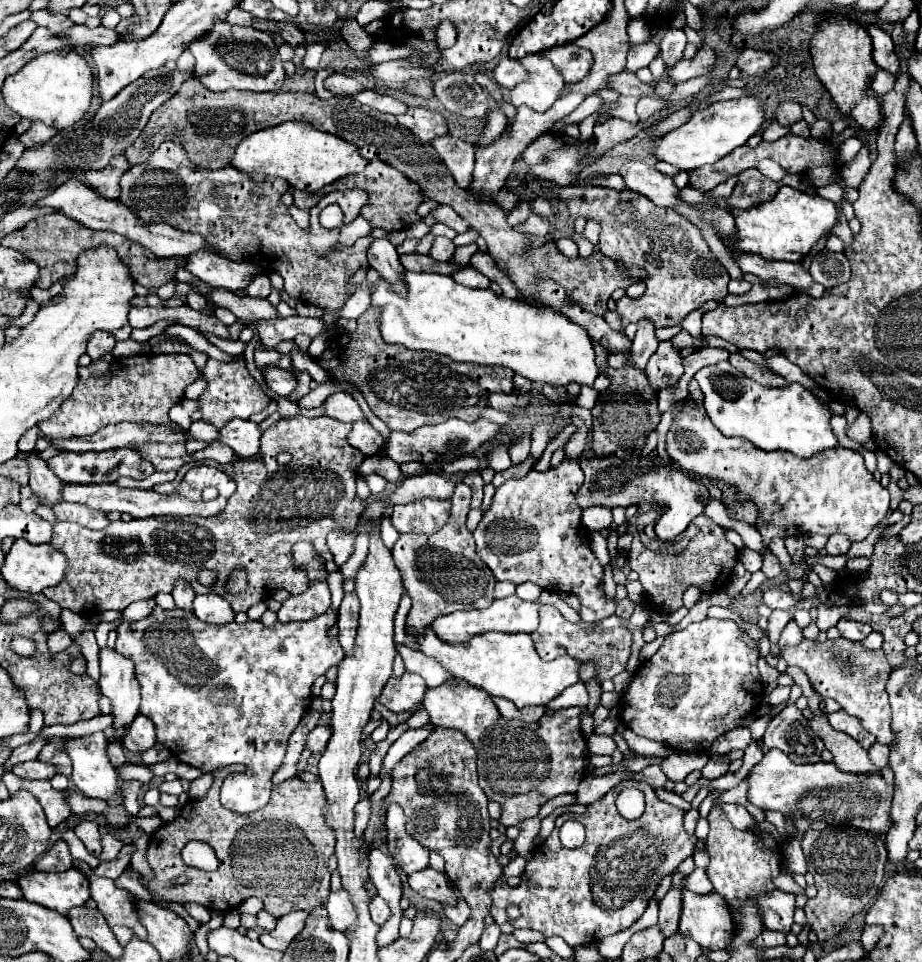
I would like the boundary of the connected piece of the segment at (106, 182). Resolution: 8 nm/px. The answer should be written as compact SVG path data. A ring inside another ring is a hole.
M114 155L104 169L88 171L86 181L98 195L106 199L116 199L118 197L118 179L122 177L122 171L126 171L126 167L128 167L126 155Z

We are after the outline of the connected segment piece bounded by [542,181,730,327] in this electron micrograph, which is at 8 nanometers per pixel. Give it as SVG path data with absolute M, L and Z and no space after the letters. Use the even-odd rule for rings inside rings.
M542 181L546 195L560 199L570 209L570 219L578 217L592 219L600 225L600 251L614 259L622 261L624 267L640 267L648 273L644 281L646 293L638 298L624 296L618 301L618 313L622 323L650 319L656 327L678 325L690 311L698 309L702 303L714 299L722 301L728 295L728 271L726 267L710 253L708 243L702 239L700 229L694 227L684 217L660 209L644 195L624 189L606 189L606 187L560 187L550 181ZM674 219L680 219L680 225L674 225Z

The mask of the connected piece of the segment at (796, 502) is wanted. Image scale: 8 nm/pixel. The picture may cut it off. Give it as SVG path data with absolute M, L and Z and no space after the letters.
M692 399L688 403L680 401L680 405L682 409L666 439L668 455L690 473L718 477L724 483L736 485L740 503L744 499L754 501L762 511L758 531L762 533L766 551L774 535L832 535L834 531L844 531L850 541L864 541L884 519L890 505L888 489L866 471L858 451L838 445L822 455L814 455L814 459L798 459L798 455L790 451L766 453L744 439L722 435Z

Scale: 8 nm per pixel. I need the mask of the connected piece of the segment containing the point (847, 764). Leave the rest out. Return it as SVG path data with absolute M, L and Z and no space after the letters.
M824 713L814 715L810 719L810 727L824 741L826 749L834 755L834 763L842 771L846 771L846 773L862 773L862 775L880 773L880 769L870 761L868 751L856 739L852 739L850 735L834 731Z

